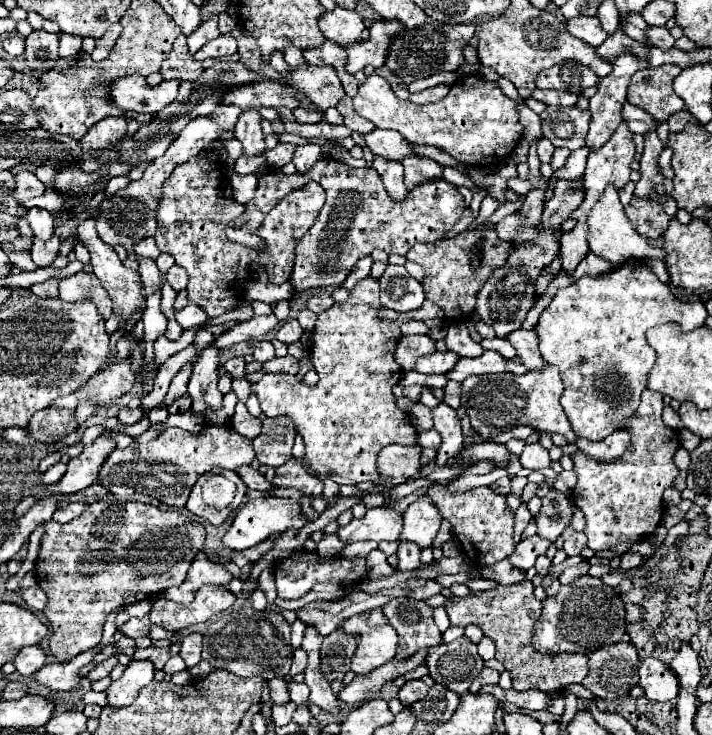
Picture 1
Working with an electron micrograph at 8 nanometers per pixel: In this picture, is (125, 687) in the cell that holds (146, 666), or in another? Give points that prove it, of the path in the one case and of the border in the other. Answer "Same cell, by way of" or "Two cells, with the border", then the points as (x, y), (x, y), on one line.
Same cell, by way of (136, 677)

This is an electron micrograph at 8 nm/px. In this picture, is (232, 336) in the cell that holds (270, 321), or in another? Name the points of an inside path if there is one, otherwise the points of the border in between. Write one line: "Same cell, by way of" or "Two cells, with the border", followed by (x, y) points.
Same cell, by way of (251, 329)

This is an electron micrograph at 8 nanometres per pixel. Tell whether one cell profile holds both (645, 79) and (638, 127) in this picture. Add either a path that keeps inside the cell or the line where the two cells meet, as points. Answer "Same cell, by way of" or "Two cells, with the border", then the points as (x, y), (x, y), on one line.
Two cells, with the border (626, 100), (630, 104), (639, 106), (642, 110), (648, 112), (657, 123)

